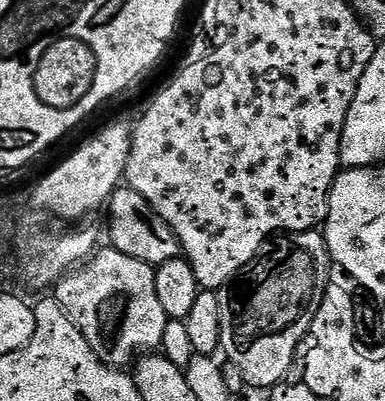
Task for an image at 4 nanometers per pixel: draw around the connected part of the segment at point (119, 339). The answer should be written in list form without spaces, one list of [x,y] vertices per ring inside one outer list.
[[[104,246],[91,260],[56,281],[54,298],[76,323],[86,342],[90,342],[96,356],[104,364],[124,370],[141,353],[155,353],[162,342],[162,334],[166,334],[169,318],[166,310],[162,310],[158,290],[154,287],[155,277],[153,265]]]

